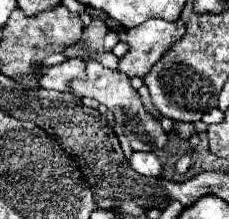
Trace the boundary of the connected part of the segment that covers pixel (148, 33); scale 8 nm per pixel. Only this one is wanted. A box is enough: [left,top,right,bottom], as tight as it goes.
[119,19,185,77]

